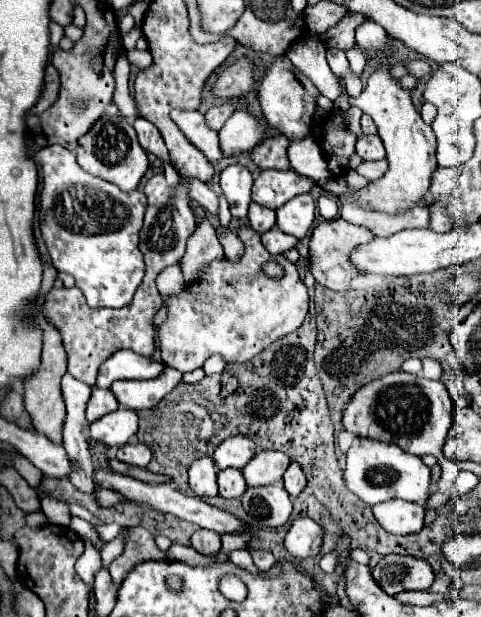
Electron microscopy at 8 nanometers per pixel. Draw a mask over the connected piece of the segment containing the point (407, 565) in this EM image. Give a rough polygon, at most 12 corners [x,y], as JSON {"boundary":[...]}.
{"boundary":[[387,555],[371,571],[387,593],[427,591],[425,559]]}

